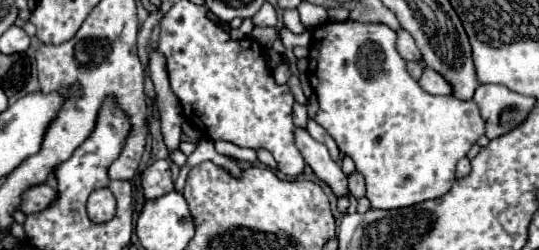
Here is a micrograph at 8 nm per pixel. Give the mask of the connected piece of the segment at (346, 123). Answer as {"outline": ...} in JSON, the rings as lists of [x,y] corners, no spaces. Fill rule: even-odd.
{"outline":[[[325,21],[321,25],[317,25],[313,29],[313,37],[311,37],[311,47],[309,47],[309,69],[307,69],[307,77],[311,81],[311,87],[319,99],[319,113],[315,117],[315,121],[337,141],[339,151],[349,155],[355,165],[357,171],[365,177],[367,183],[367,199],[371,201],[373,209],[399,209],[399,207],[409,207],[427,199],[437,199],[441,195],[445,195],[451,185],[455,183],[455,165],[459,159],[463,159],[467,155],[467,151],[477,143],[477,139],[485,133],[485,123],[479,115],[479,109],[475,105],[475,101],[461,101],[453,95],[449,97],[437,97],[437,95],[429,95],[427,91],[421,89],[421,85],[409,75],[407,71],[407,63],[405,59],[399,55],[397,51],[397,33],[393,29],[389,29],[385,23],[361,23],[361,21]]]}

